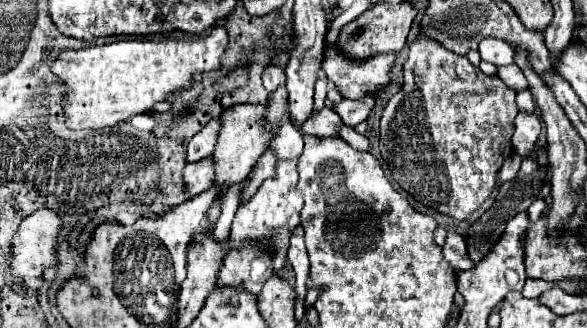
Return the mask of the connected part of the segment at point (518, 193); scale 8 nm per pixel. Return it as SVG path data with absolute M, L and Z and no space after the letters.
M523 159L519 173L515 175L515 179L505 181L499 189L499 195L495 199L495 203L491 205L491 209L487 209L469 229L467 229L467 255L473 263L479 263L491 249L493 245L499 241L499 237L503 235L503 229L507 225L509 219L513 219L517 213L527 211L527 207L535 201L535 199L547 199L551 195L551 183L549 183L549 173L543 167L537 167L537 163L533 159Z

